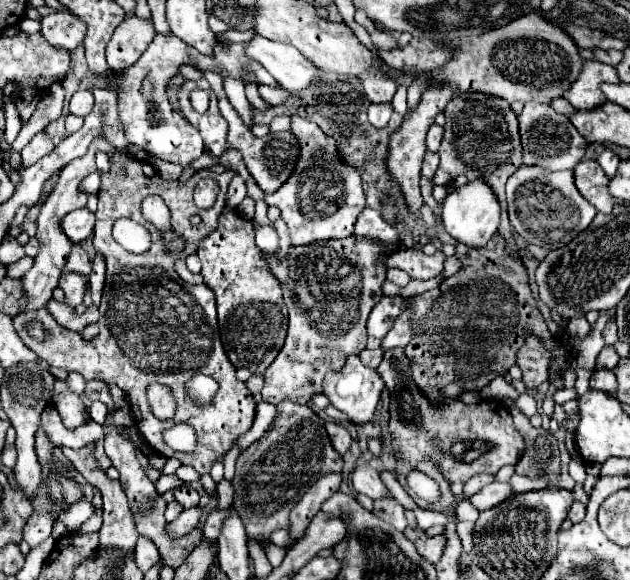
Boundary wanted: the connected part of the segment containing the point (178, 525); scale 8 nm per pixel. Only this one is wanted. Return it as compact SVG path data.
M198 506L184 510L184 512L174 520L174 522L170 522L170 530L168 530L168 534L170 534L172 538L186 536L186 534L188 534L196 524L198 524L200 514L202 514L202 508L198 508Z

